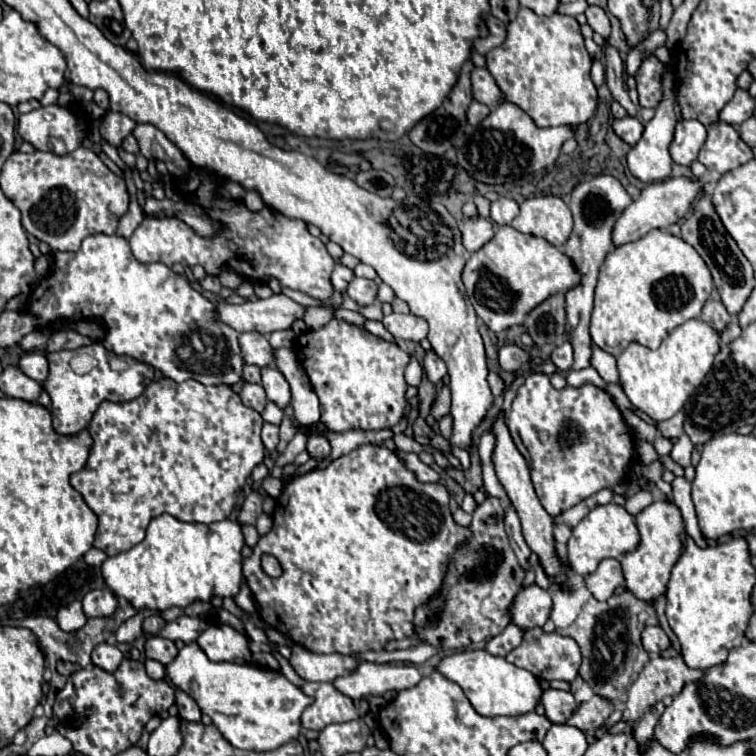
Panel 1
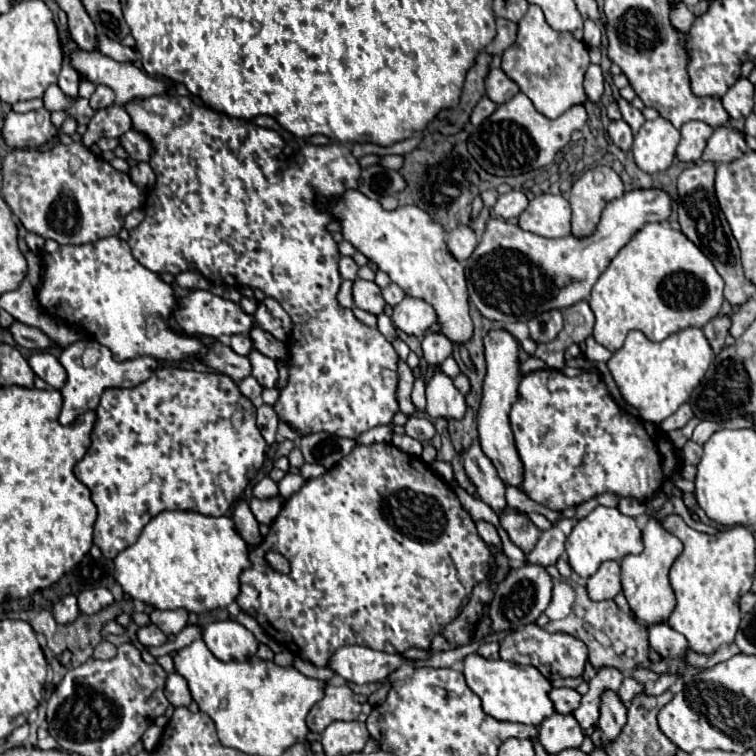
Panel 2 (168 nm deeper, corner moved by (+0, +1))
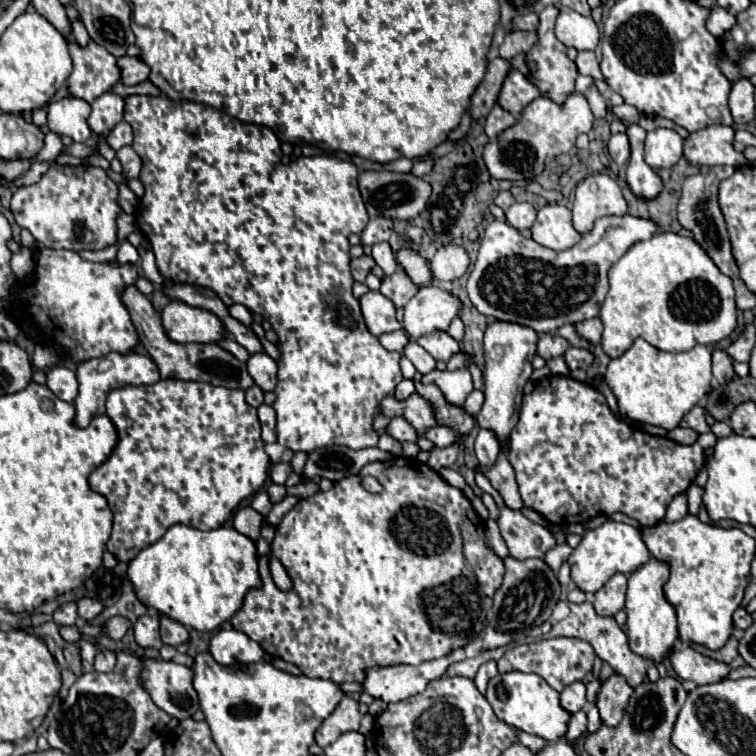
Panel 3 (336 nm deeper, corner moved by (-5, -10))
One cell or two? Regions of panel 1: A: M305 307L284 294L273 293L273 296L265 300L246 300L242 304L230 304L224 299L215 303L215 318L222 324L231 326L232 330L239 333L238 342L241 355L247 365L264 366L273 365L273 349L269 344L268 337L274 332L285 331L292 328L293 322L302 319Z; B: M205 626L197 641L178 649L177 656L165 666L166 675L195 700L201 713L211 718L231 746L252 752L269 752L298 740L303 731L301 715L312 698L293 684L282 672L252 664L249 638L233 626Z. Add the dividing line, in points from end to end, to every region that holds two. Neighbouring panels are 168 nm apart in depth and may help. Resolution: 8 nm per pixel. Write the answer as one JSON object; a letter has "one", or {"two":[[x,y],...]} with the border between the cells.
{"A":{"two":[[239,333],[242,331],[258,331],[267,337]]},"B":{"two":[[197,641],[196,643],[200,649],[213,661],[250,663]]}}

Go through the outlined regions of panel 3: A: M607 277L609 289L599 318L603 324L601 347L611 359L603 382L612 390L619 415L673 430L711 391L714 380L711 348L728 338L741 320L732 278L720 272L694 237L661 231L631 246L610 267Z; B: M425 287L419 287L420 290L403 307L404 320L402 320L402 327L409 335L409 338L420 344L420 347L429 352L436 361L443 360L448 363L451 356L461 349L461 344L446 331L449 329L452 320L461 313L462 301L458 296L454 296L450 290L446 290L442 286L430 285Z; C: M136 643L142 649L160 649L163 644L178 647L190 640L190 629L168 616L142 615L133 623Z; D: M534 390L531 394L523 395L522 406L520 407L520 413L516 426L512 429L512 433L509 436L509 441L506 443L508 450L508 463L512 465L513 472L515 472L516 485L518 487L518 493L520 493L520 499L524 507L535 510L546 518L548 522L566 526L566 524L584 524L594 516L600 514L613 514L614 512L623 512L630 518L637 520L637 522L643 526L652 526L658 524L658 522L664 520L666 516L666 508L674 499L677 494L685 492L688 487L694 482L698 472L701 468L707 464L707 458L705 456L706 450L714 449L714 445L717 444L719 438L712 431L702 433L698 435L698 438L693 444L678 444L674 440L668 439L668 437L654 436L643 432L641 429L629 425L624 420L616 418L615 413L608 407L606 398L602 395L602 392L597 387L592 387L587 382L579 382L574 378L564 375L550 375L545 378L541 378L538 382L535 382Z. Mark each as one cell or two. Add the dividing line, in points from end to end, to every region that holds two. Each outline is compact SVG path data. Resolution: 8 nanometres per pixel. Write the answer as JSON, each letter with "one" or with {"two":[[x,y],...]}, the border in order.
{"A":{"two":[[710,348],[697,343],[682,351],[666,351],[638,337],[620,355],[611,359]]},"B":{"two":[[445,331],[430,331],[414,340]]},"C":{"two":[[159,616],[158,630],[163,643]]},"D":"one"}

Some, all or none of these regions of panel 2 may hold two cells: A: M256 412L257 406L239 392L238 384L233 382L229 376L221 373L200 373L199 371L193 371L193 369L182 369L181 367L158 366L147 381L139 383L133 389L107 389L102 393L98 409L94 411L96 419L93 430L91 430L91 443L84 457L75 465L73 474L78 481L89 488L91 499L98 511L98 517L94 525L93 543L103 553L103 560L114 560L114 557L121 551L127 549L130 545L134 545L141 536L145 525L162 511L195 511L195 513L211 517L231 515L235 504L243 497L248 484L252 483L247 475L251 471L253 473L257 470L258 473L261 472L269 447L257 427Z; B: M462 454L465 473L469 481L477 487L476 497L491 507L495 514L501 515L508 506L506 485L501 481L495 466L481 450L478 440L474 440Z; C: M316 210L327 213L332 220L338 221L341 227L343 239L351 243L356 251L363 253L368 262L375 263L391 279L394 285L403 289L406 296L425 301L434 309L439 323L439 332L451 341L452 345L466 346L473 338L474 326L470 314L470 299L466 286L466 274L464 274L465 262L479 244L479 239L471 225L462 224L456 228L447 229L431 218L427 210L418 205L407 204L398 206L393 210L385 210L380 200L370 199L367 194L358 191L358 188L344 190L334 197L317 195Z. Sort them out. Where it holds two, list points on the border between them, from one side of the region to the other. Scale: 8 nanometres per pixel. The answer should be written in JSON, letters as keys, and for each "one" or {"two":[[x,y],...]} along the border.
{"A":"one","B":"one","C":{"two":[[447,230],[445,234],[446,246],[457,259],[464,263]]}}

